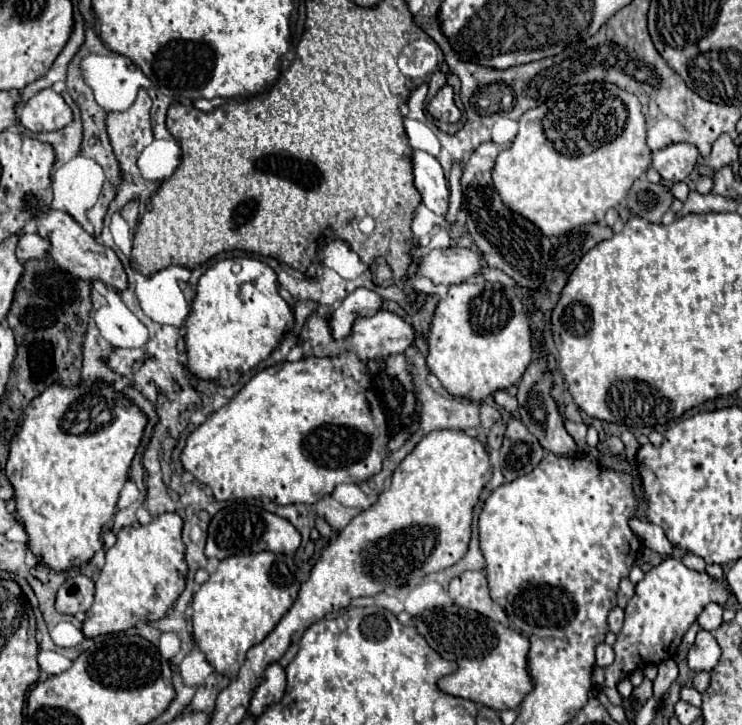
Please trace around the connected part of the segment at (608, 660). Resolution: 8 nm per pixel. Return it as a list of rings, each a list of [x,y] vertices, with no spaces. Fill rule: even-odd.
[[[601,643],[597,647],[597,665],[599,667],[609,667],[611,663],[613,663],[613,649],[611,649],[611,645]]]

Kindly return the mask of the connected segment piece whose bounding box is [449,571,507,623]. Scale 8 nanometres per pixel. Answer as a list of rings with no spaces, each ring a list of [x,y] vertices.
[[[465,571],[455,577],[449,585],[449,595],[453,601],[465,609],[473,609],[489,619],[505,621],[505,611],[491,599],[487,577],[483,571]]]

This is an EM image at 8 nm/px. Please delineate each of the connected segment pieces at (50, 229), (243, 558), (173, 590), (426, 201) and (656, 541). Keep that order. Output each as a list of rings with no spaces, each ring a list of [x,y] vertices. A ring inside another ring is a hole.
[[[37,209],[37,225],[39,225],[39,235],[47,237],[51,241],[51,259],[59,267],[67,269],[75,277],[89,281],[89,283],[101,281],[115,291],[127,289],[127,273],[125,273],[123,263],[119,261],[117,253],[111,247],[99,245],[87,231],[83,231],[83,227],[77,221],[73,221],[71,215],[61,213],[61,211]]]
[[[271,551],[235,555],[219,563],[217,571],[193,595],[193,639],[217,673],[235,679],[249,647],[261,643],[289,611],[299,593],[297,567],[291,557]]]
[[[163,513],[149,525],[123,527],[117,533],[117,543],[107,551],[105,567],[95,581],[95,601],[83,621],[85,637],[119,633],[135,627],[139,621],[151,623],[167,615],[183,593],[189,571],[181,529],[183,519],[177,513]]]
[[[413,151],[413,177],[423,205],[445,217],[449,209],[449,189],[439,161],[425,151]]]
[[[631,519],[629,523],[631,523],[631,529],[639,535],[639,539],[645,543],[645,547],[651,547],[663,559],[669,559],[673,555],[673,545],[667,541],[665,533],[657,525],[643,519]]]

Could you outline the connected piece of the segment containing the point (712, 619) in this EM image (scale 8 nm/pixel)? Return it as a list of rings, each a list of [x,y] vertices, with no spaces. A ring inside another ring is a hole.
[[[709,603],[703,613],[697,617],[697,623],[701,629],[707,629],[707,631],[715,631],[719,625],[721,625],[721,613],[723,613],[723,607],[717,605],[717,603]]]

